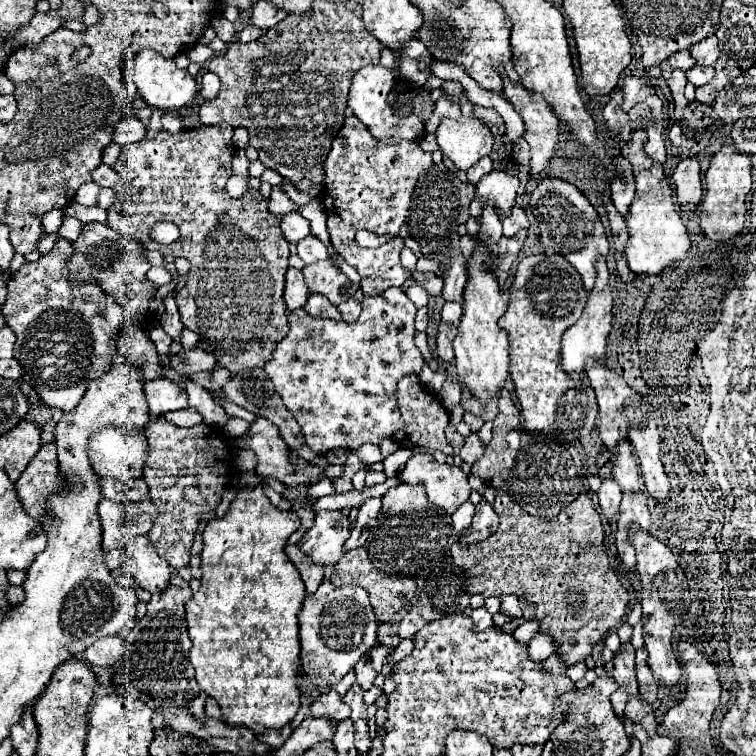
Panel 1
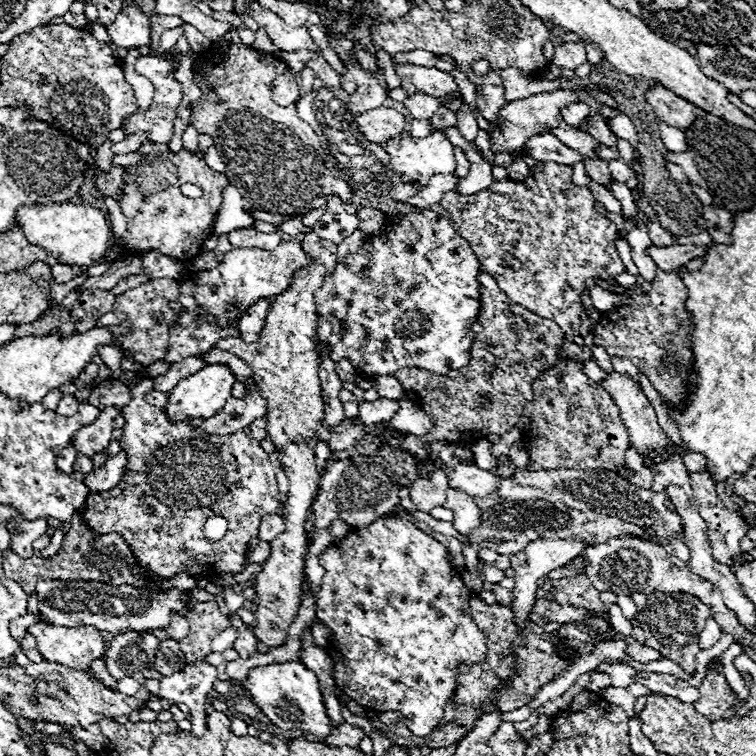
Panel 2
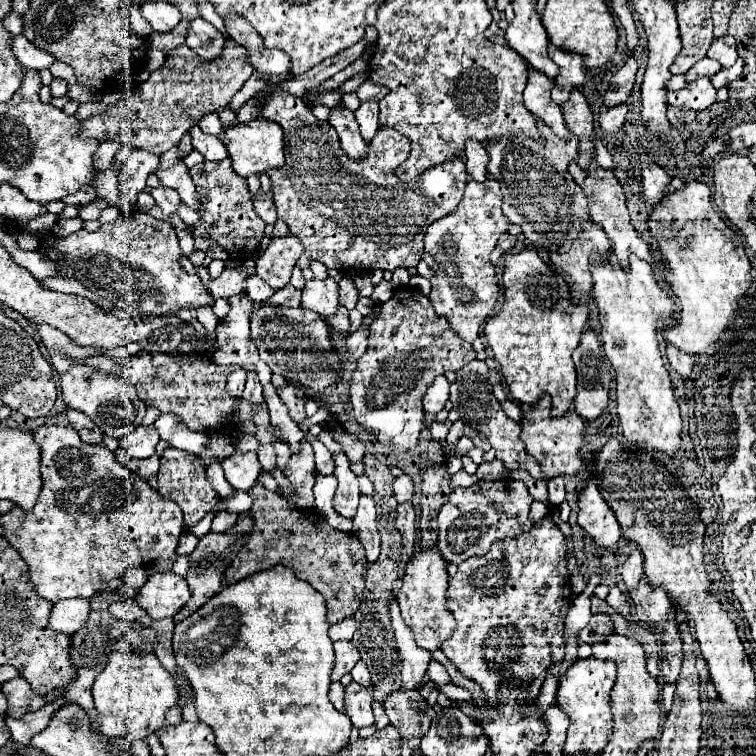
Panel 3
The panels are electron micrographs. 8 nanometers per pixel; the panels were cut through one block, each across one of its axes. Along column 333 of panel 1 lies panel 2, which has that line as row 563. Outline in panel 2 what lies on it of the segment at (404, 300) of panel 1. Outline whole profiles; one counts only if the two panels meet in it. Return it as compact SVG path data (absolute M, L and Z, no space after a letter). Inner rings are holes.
M382 516L376 522L372 522L366 528L352 528L352 532L346 534L344 540L334 542L326 552L318 556L320 564L324 566L326 574L322 578L322 588L318 592L316 600L316 616L318 620L332 630L332 652L328 652L334 660L334 680L336 686L352 700L356 700L360 706L366 706L374 712L386 712L386 710L400 710L404 714L404 724L416 734L416 736L426 736L430 734L440 720L444 718L444 708L454 694L456 688L456 676L458 676L458 666L460 664L478 664L486 658L486 636L476 628L474 620L468 614L468 600L470 600L470 590L464 586L462 578L454 572L454 568L448 562L448 550L442 542L434 540L432 536L424 534L420 528L416 528L412 522L400 518L400 516Z

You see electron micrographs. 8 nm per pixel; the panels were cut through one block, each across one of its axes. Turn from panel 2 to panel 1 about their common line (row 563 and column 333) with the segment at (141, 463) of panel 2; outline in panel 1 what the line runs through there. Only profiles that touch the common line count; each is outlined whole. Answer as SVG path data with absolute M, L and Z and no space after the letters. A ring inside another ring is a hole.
M348 116L332 148L324 160L324 208L328 216L328 232L334 250L358 270L362 282L360 288L366 296L382 294L390 286L402 286L410 274L400 264L400 250L404 240L398 236L400 226L406 222L412 206L412 196L418 180L434 166L432 154L424 152L418 140L402 140L396 144L384 144L376 140L370 130ZM358 230L378 232L392 236L376 250L360 248L354 242Z

